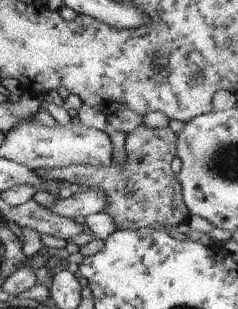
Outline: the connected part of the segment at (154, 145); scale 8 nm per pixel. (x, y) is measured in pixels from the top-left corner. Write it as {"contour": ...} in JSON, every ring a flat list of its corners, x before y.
{"contour":[[141,123,128,131,124,140,124,149,127,155,127,166,120,167,116,164,107,168,96,168,88,165,68,165,58,168,37,168,31,170,41,181,54,180,56,183,68,184,74,182,81,188,90,187,103,190,106,195,108,205,103,212,112,217,117,227,121,230,136,230,137,228,152,227,158,230,173,232,173,229,180,225,189,215,188,209,182,200,182,191,176,175,171,172,169,165,171,159,176,156,176,133,171,132,171,128,160,127,150,128]]}

